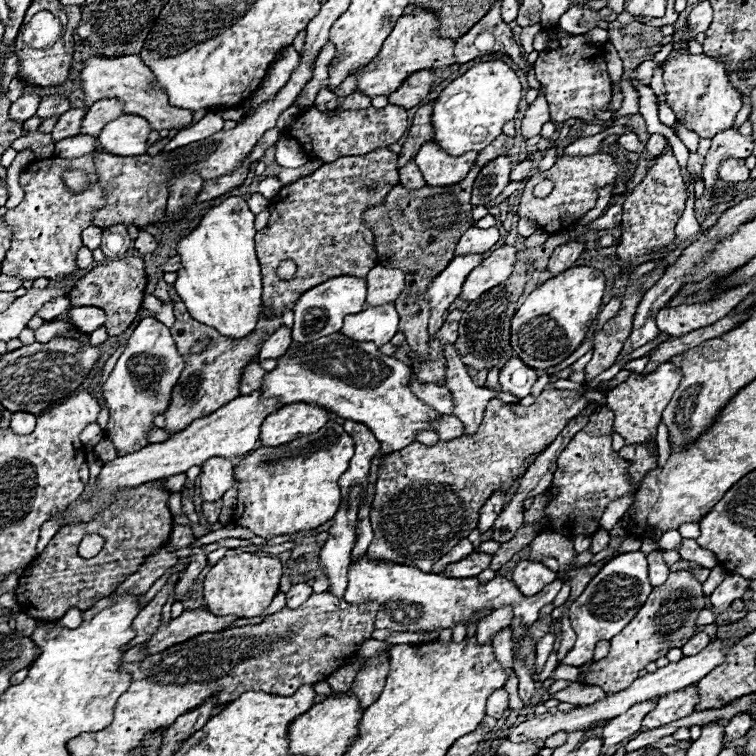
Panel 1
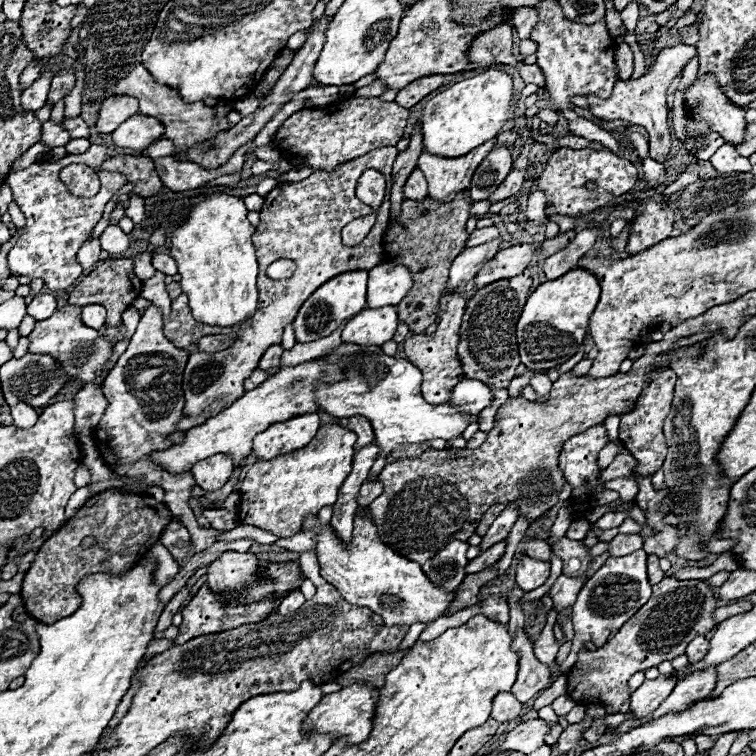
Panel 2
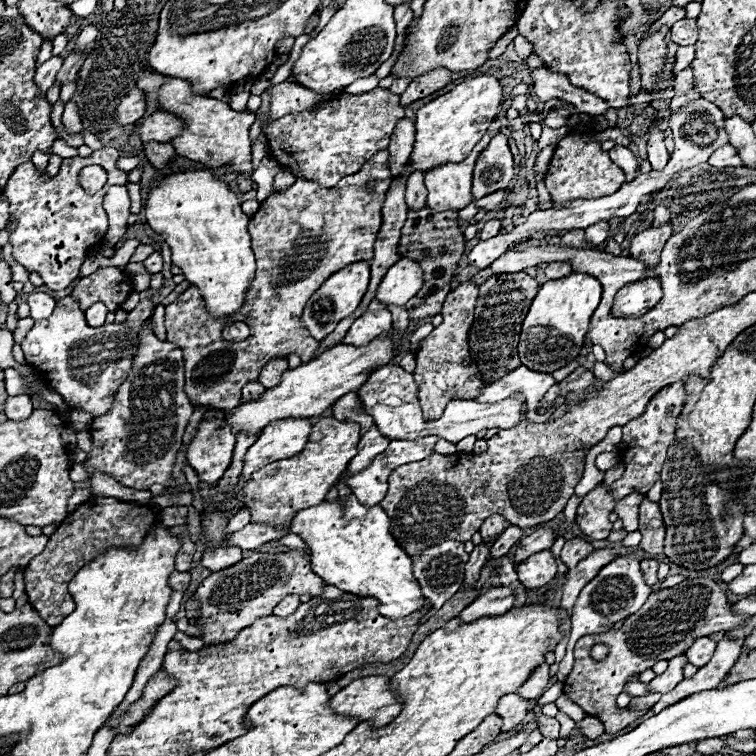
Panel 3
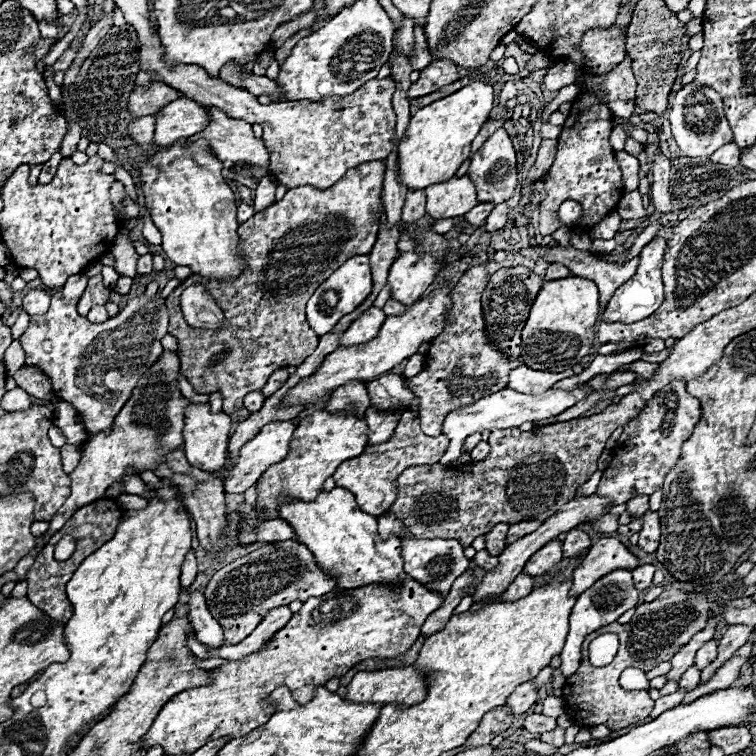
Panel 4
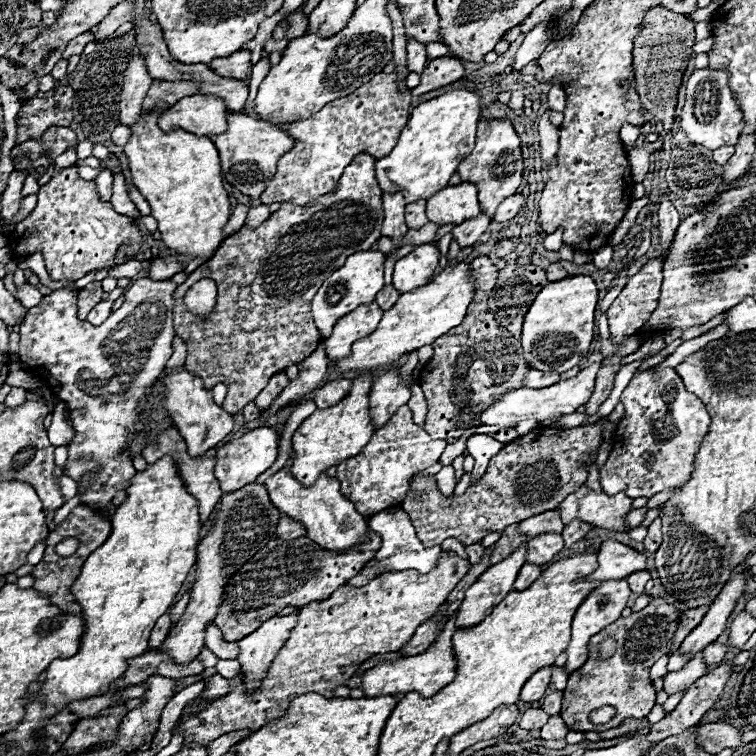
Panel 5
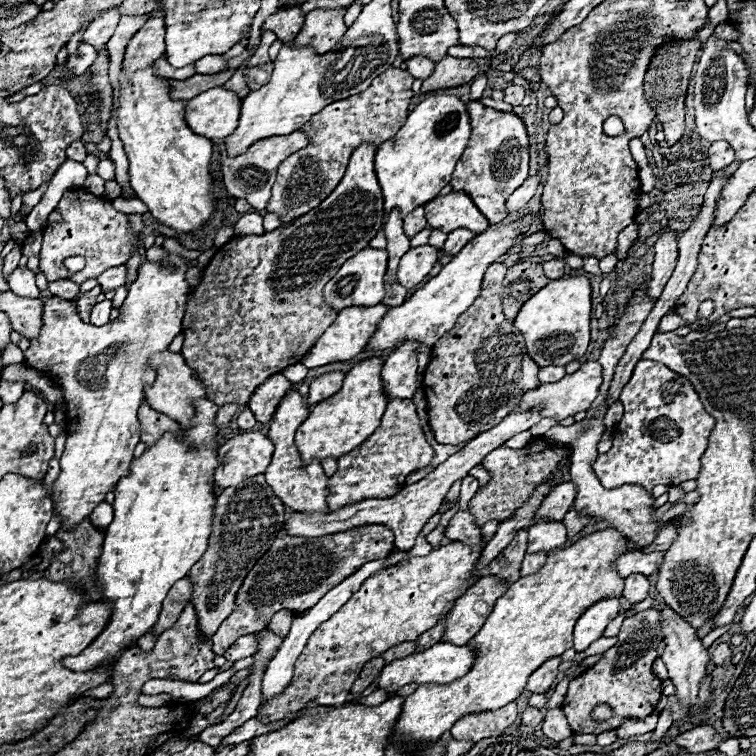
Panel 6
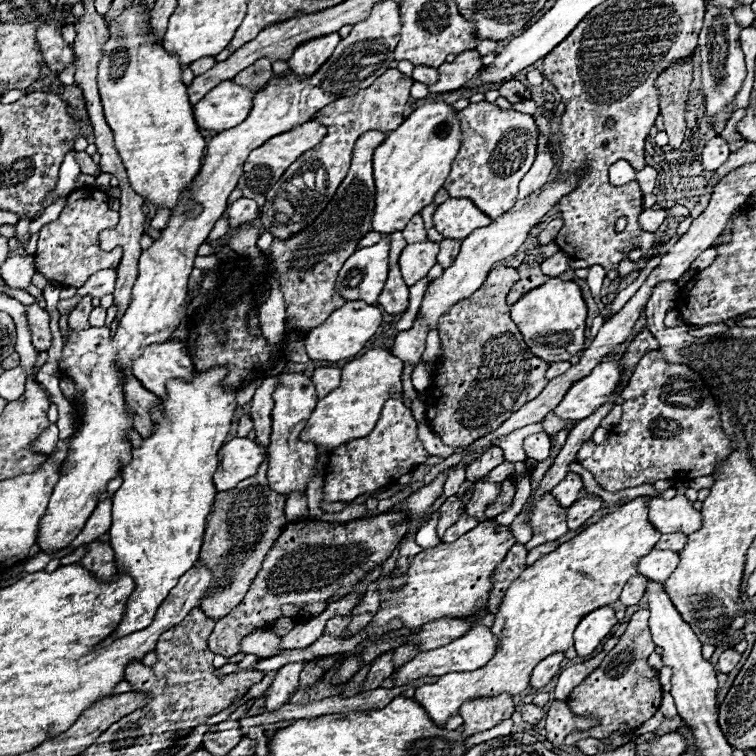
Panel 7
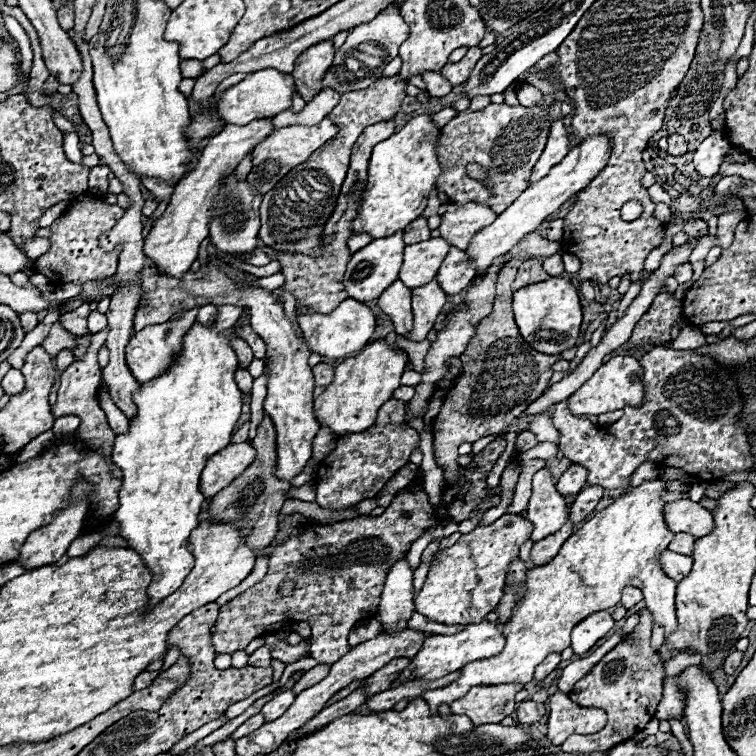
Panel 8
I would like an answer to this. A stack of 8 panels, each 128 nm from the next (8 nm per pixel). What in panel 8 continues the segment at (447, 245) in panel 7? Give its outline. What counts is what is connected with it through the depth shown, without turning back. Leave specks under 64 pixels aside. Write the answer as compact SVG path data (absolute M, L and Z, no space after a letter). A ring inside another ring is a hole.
M452 246L450 252L446 254L436 278L442 284L444 292L448 296L454 296L460 290L464 290L474 276L476 276L474 268L470 268L470 264L466 264L466 254Z

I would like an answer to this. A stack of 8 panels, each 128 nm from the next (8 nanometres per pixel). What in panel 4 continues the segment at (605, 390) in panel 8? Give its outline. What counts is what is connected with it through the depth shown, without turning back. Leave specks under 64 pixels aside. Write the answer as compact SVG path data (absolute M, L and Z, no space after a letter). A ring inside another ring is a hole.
M578 386L576 390L564 392L564 390L548 390L544 394L538 396L530 396L530 394L520 394L516 390L504 388L500 392L494 392L474 404L468 406L460 406L452 412L448 412L444 424L442 424L442 434L446 434L449 439L449 445L440 459L440 464L448 465L454 463L461 455L462 444L464 440L474 434L474 432L482 432L482 430L494 430L494 428L518 428L524 422L538 422L556 414L562 414L564 410L568 410L570 406L574 406L578 400L582 400L586 396L586 392L582 390L582 386Z

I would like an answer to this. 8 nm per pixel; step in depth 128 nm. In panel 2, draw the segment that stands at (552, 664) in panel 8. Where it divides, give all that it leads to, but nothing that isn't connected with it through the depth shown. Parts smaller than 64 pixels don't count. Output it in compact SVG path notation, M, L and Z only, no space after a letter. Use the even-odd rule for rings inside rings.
M498 692L498 696L494 696L492 718L498 720L500 724L518 718L520 712L522 712L522 704L514 698L512 692Z

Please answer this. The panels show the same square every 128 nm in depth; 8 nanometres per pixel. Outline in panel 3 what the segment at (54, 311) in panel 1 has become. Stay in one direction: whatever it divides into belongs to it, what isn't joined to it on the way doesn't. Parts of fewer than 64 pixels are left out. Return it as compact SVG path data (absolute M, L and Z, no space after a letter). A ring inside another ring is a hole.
M32 292L26 302L30 306L30 316L34 320L46 320L52 314L54 304L56 304L56 300L44 292Z

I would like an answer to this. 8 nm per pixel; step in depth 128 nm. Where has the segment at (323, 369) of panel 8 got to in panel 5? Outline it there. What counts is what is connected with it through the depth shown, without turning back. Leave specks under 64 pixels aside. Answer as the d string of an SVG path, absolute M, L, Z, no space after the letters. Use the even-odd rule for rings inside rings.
M332 380L314 392L314 402L318 408L336 406L352 388L352 380Z

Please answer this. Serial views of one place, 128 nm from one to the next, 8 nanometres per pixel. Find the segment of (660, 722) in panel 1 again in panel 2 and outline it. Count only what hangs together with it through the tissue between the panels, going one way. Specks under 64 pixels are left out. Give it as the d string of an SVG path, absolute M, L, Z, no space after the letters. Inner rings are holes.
M708 668L706 672L694 672L694 676L688 676L686 680L680 680L672 694L658 706L658 710L654 710L652 718L658 720L668 712L682 712L690 706L694 706L698 700L710 696L710 692L714 690L714 668Z

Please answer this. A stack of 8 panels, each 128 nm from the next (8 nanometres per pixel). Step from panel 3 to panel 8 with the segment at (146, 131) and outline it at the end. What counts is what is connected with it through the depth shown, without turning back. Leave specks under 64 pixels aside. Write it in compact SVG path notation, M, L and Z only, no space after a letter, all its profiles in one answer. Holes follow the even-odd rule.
M264 68L248 74L242 82L226 88L210 106L214 108L214 116L218 116L226 124L248 124L260 116L276 116L292 106L294 80L292 74L282 74L274 68Z

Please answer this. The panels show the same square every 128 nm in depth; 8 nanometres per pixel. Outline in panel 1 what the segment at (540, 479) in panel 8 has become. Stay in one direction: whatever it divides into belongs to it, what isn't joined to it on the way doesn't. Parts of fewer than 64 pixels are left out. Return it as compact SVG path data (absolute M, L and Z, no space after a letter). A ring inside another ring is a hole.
M520 560L514 566L514 572L512 572L512 582L528 598L534 596L534 594L538 594L546 584L554 582L556 578L558 578L558 574L552 572L548 566L534 564L530 560Z

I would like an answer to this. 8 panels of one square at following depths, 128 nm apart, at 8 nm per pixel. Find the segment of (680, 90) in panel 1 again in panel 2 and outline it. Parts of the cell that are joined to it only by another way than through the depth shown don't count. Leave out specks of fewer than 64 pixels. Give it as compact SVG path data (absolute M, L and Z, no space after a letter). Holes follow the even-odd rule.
M714 74L696 78L684 90L684 106L688 118L708 124L726 142L738 144L738 140L742 140L742 132L746 130L744 108L726 98Z

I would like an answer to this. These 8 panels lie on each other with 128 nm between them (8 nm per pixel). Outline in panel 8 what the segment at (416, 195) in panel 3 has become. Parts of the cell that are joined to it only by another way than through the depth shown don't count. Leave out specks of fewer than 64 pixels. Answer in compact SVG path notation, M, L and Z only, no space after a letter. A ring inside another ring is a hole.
M424 216L410 222L404 230L404 242L406 244L414 244L414 240L428 240L428 238L430 238L430 228L428 228Z

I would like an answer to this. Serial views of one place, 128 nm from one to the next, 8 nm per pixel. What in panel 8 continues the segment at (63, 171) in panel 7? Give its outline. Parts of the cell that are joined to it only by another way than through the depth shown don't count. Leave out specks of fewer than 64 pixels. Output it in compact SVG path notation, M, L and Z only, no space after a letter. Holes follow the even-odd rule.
M64 134L64 152L70 162L82 164L82 150L78 142L78 134Z

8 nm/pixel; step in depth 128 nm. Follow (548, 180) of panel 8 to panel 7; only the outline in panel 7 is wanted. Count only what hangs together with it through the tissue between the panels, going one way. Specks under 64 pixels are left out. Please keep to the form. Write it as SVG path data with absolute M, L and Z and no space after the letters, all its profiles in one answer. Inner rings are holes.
M570 176L564 182L548 182L546 186L542 186L538 192L534 192L532 196L528 196L526 200L518 200L514 204L514 208L510 208L510 212L504 212L498 220L494 220L492 224L488 224L486 228L478 228L474 230L470 236L464 238L462 242L462 250L456 256L456 260L444 270L444 274L436 280L432 280L424 292L418 316L424 318L428 322L428 330L438 330L438 322L440 318L460 300L470 298L486 280L490 268L504 258L514 256L514 252L524 244L526 236L530 234L530 228L534 228L540 218L552 210L556 206L556 202L570 192L576 186L576 176Z

